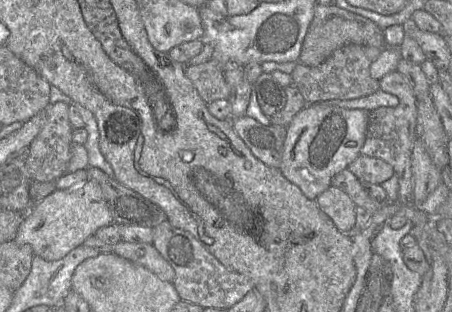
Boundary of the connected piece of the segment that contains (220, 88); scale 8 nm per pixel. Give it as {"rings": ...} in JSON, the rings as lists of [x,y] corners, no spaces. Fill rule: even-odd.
{"rings":[[[213,59],[198,65],[185,65],[185,72],[205,103],[228,99],[229,88],[224,74]]]}

